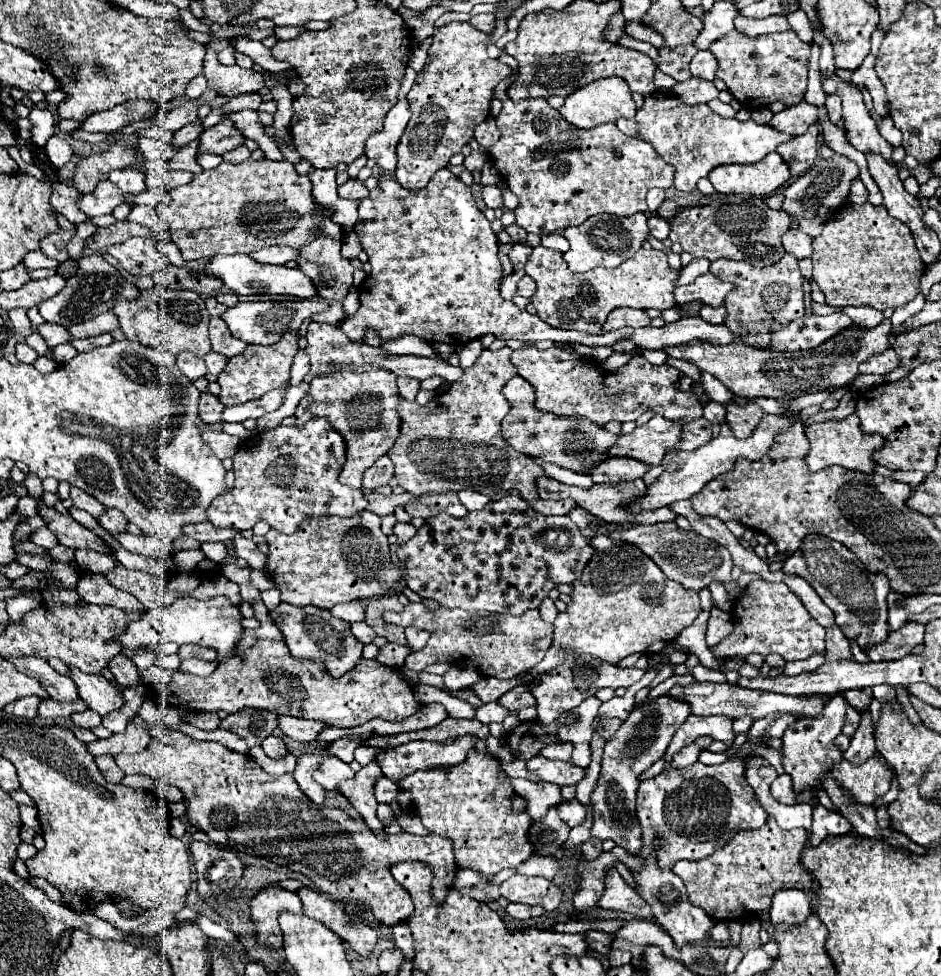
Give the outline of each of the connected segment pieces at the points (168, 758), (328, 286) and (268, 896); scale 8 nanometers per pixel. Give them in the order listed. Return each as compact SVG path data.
M166 729L162 737L156 737L148 743L148 747L136 755L118 755L116 765L126 775L148 775L156 781L158 787L162 785L174 785L184 791L186 803L188 803L188 821L196 827L200 827L210 841L218 845L228 845L240 853L256 855L270 859L276 865L284 865L292 871L298 871L312 879L316 887L338 887L334 897L340 897L342 901L350 905L366 905L377 920L394 926L407 921L414 913L414 903L406 887L402 887L390 873L390 867L400 861L420 861L432 871L432 885L430 885L430 897L436 905L442 905L452 889L454 877L458 873L458 865L454 863L452 843L446 837L440 835L426 835L416 837L410 833L398 833L398 835L386 835L386 839L380 839L364 819L350 817L344 809L338 807L326 807L320 809L316 803L312 803L294 783L290 775L284 775L280 779L268 775L250 755L242 755L236 751L226 749L220 743L214 741L196 741L180 731Z
M320 235L314 239L314 243L298 251L298 267L306 277L312 279L318 295L328 301L342 301L348 293L348 287L352 285L354 267L340 255L340 241Z
M276 885L262 887L252 899L250 899L250 911L252 911L252 923L256 927L256 939L262 947L270 951L282 949L282 933L278 927L278 917L282 911L302 915L302 901L296 893L278 889Z

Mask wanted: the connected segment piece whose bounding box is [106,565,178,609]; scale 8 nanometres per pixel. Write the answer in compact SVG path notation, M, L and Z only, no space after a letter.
M118 565L112 573L108 573L106 579L114 587L132 593L146 609L162 607L162 603L172 603L178 597L174 593L164 593L168 577L154 577L140 571L130 571L122 565Z

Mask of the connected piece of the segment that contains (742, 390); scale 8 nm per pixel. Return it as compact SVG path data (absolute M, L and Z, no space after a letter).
M882 321L872 329L846 327L838 335L830 337L826 343L810 351L798 353L776 353L766 349L738 345L710 345L710 343L688 343L682 347L668 347L666 353L676 359L686 359L700 371L712 373L720 383L724 383L738 397L772 397L772 399L796 399L806 393L822 391L828 387L842 387L858 375L858 365L872 355L886 351L890 347L890 321Z

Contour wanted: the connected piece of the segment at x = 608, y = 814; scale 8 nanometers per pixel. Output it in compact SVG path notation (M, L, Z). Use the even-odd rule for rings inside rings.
M662 695L630 711L628 719L622 723L622 727L610 737L610 741L604 747L600 779L590 795L590 809L594 813L592 837L612 839L616 845L626 847L628 851L638 851L638 847L642 845L640 841L642 831L638 827L638 821L634 819L638 777L642 771L646 771L652 763L656 763L666 753L666 747L670 745L674 731L690 715L692 715L690 705L670 695Z

